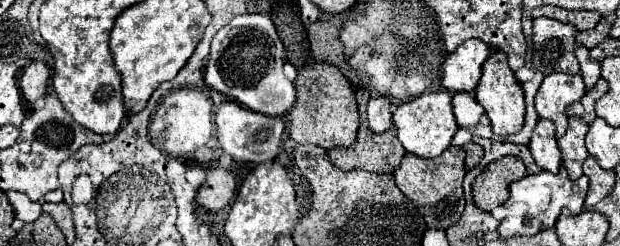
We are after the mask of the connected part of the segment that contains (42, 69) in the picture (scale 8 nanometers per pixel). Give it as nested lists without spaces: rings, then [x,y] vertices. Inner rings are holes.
[[[32,62],[20,78],[20,90],[22,90],[24,98],[28,102],[34,102],[36,98],[44,96],[48,78],[50,78],[50,68],[44,62]]]

